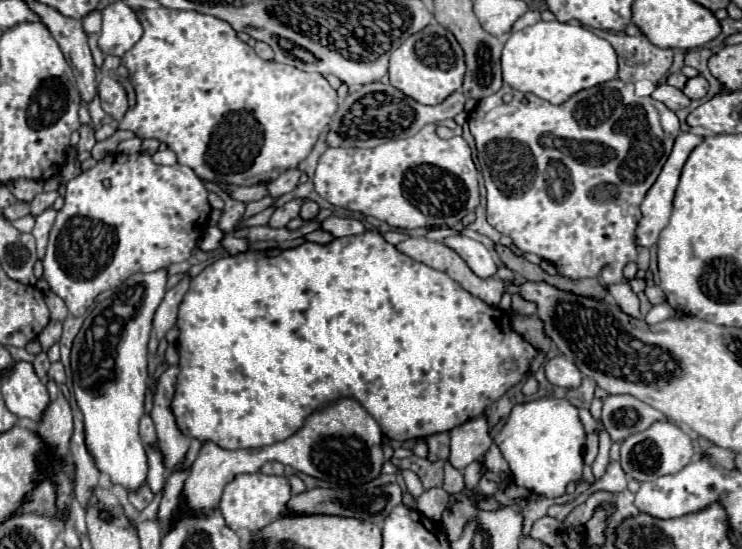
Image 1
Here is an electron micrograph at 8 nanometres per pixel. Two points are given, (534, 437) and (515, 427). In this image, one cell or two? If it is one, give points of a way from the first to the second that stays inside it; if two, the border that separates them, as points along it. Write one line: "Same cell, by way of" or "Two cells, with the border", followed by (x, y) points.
Same cell, by way of (525, 432)

